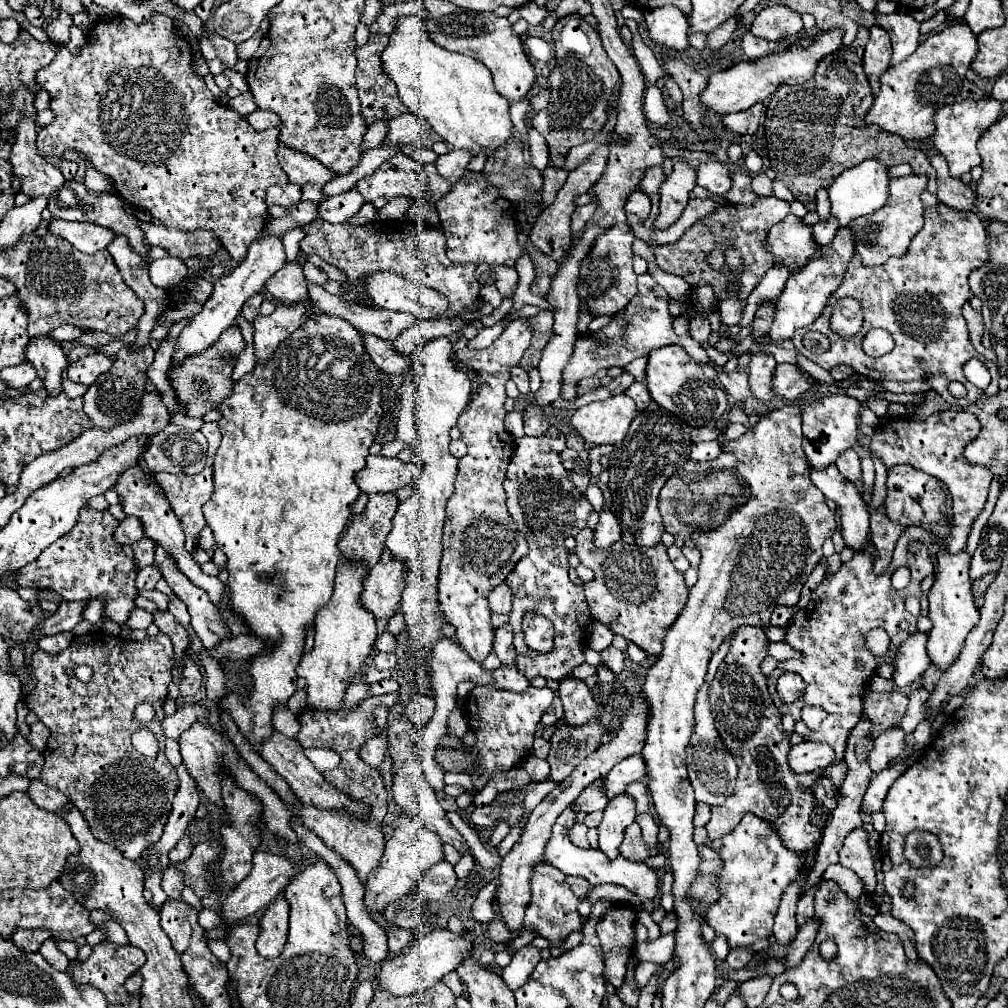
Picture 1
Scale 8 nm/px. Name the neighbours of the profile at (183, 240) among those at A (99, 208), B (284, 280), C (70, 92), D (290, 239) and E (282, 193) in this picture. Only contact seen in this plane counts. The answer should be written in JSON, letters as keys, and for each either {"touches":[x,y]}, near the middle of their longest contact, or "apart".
{"A":{"touches":[143,235]},"B":"apart","C":{"touches":[195,230]},"D":"apart","E":"apart"}

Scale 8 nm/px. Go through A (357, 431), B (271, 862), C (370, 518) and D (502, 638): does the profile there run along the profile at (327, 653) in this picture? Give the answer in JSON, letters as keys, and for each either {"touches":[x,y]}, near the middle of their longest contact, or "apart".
{"A":{"touches":[330,597]},"B":"apart","C":{"touches":[356,561]},"D":"apart"}

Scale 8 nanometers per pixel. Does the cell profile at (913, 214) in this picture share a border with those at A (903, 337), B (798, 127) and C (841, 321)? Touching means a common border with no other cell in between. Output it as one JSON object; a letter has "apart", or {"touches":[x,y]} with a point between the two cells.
{"A":{"touches":[893,256]},"B":{"touches":[926,176]},"C":"apart"}

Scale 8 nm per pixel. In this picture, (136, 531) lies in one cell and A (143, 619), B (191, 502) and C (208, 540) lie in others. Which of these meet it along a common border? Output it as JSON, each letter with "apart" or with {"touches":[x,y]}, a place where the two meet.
{"A":"apart","B":"apart","C":"apart"}

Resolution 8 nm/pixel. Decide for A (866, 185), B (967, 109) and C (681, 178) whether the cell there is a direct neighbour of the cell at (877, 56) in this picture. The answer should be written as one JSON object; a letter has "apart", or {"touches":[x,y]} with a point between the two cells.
{"A":"apart","B":"apart","C":"apart"}

